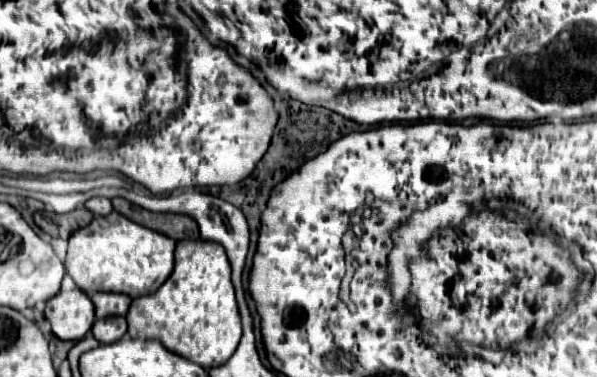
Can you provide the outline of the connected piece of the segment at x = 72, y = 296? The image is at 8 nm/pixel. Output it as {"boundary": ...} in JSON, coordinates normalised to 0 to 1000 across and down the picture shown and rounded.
{"boundary":[[[132,764],[92,780],[75,812],[75,844],[99,902],[136,902],[159,854],[156,801]]]}

